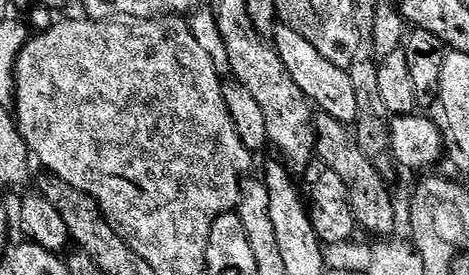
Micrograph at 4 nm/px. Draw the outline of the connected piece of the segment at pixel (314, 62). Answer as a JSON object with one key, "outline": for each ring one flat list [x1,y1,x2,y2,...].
{"outline":[[279,25,274,28,273,48,288,75,309,100,320,112,331,115,337,122,344,125,354,124,357,120,357,101,355,91,351,84,348,72,344,68,331,65,323,56,315,50,314,46,301,34,295,33,289,27]]}

